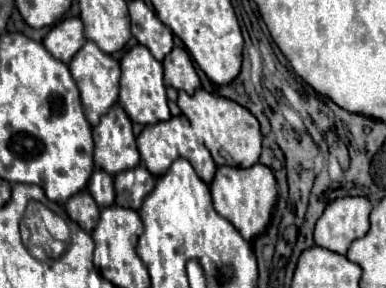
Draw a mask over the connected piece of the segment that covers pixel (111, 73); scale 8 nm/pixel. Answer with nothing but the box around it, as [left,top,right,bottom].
[68,41,120,125]

